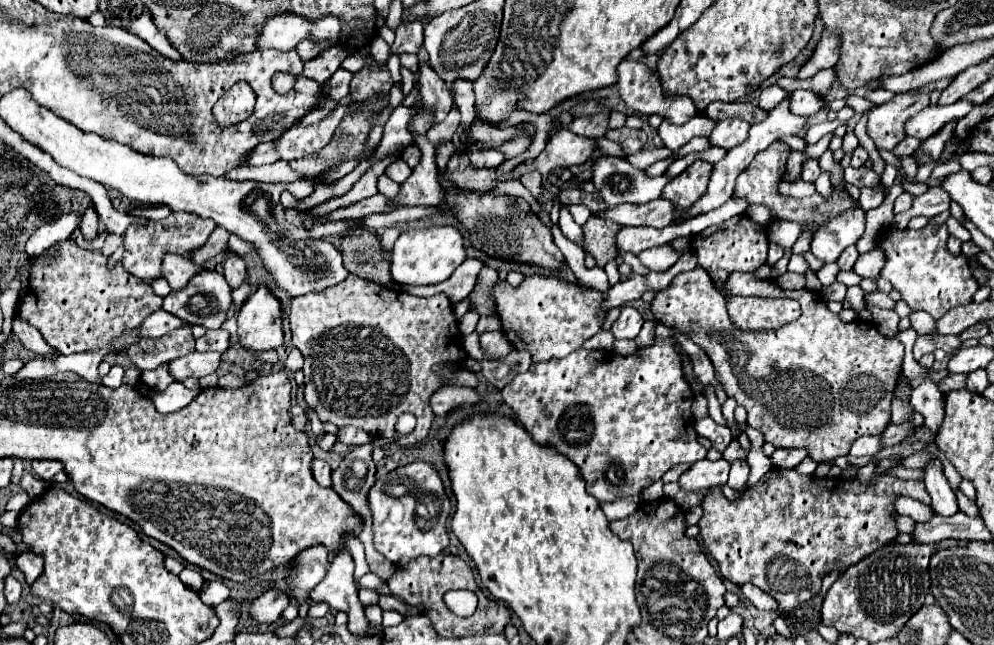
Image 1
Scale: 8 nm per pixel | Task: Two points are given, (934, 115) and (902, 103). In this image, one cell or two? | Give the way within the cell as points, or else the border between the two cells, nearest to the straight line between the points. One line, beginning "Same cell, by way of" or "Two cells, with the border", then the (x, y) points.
Two cells, with the border (907, 135), (905, 131), (906, 122), (909, 122), (910, 118), (913, 118), (930, 105)

